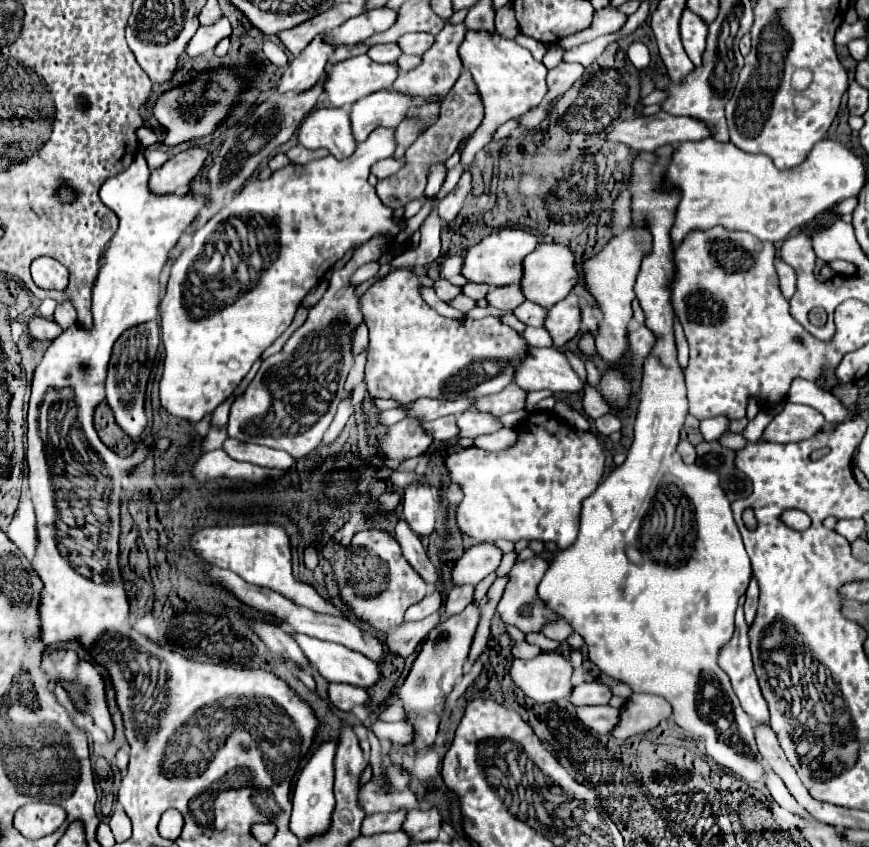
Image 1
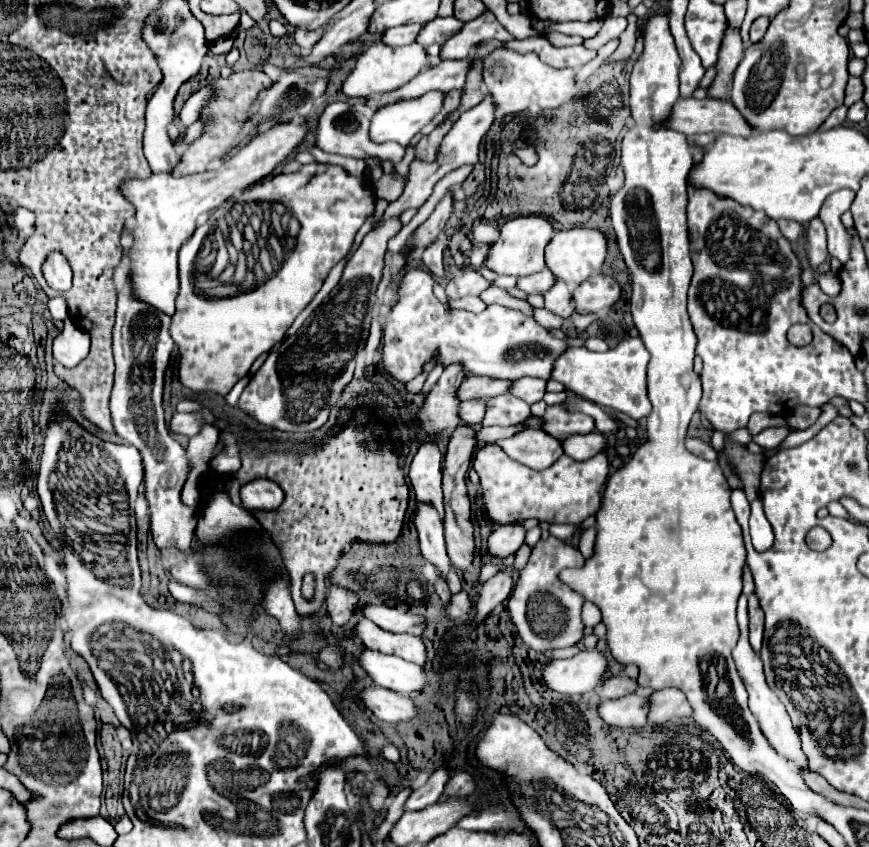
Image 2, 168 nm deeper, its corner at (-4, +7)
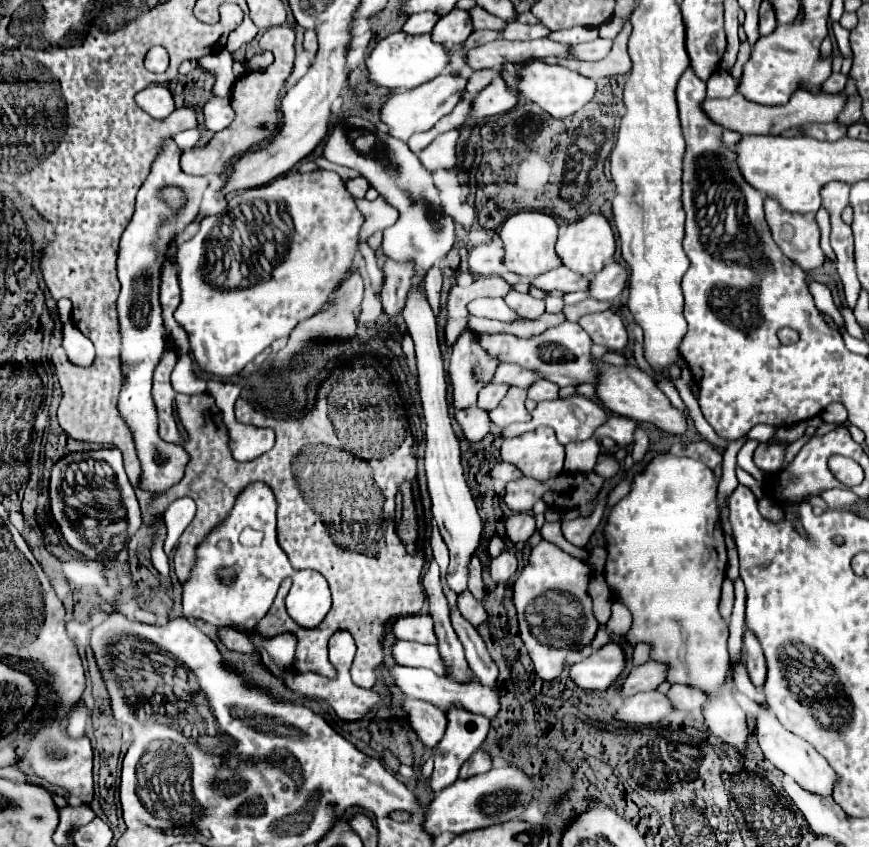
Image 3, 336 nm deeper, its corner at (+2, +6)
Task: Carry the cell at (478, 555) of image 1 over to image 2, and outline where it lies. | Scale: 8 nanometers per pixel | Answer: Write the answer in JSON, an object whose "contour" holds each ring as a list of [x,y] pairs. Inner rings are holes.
{"contour":[[[504,524],[490,534],[488,550],[492,556],[506,558],[524,544],[524,538],[526,538],[526,530],[522,528],[522,524]]]}

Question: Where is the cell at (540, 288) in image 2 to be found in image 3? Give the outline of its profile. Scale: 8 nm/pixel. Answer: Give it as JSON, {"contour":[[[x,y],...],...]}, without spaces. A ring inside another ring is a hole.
{"contour":[[[558,267],[534,277],[530,281],[530,287],[538,287],[542,291],[572,293],[572,291],[580,291],[580,283],[582,283],[582,291],[586,291],[586,285],[588,285],[586,277],[578,277],[578,273],[570,273],[570,269],[566,267]]]}

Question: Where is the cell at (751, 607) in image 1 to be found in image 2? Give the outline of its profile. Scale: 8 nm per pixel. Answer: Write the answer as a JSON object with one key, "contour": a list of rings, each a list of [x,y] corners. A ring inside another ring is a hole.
{"contour":[[[754,594],[748,596],[748,614],[750,614],[750,644],[756,652],[760,652],[764,634],[764,612]]]}

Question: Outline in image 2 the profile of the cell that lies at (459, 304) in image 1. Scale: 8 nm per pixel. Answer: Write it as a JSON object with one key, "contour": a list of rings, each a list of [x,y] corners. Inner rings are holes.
{"contour":[[[492,286],[492,288],[488,288],[480,298],[482,298],[486,304],[502,304],[502,306],[508,306],[508,308],[512,308],[512,310],[524,312],[526,316],[532,316],[532,312],[534,312],[534,306],[528,304],[528,300],[520,300],[520,298],[516,298],[516,296],[510,296],[504,288]]]}

